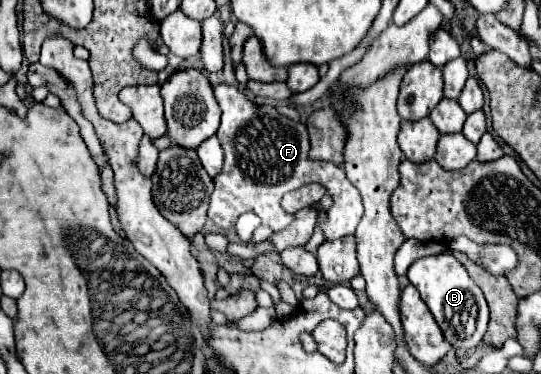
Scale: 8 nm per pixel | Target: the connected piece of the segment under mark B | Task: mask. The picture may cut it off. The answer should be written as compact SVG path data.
M451 252L415 260L407 270L407 278L419 290L421 300L431 310L435 322L439 324L445 340L453 346L453 350L475 350L481 344L481 338L487 332L489 308L479 286L469 278L465 266L457 262Z

